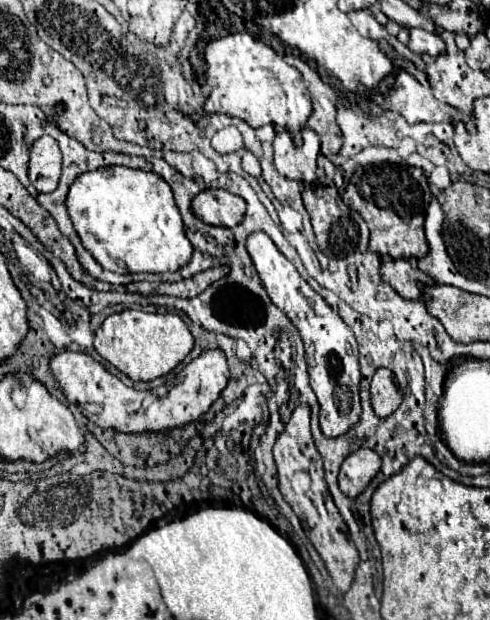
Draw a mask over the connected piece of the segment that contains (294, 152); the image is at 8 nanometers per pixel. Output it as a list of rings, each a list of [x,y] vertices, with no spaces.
[[[304,127],[302,147],[296,147],[288,131],[280,131],[274,139],[274,165],[282,177],[302,183],[316,181],[316,159],[320,155],[320,137]]]

